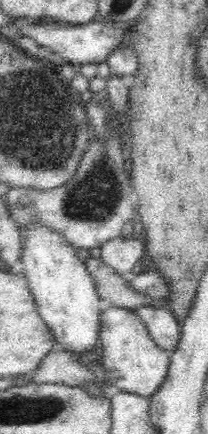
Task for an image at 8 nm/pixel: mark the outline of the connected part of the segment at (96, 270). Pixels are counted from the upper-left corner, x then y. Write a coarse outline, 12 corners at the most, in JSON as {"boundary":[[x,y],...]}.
{"boundary":[[85,261],[97,294],[111,306],[132,311],[168,307],[132,287],[114,268]]}

